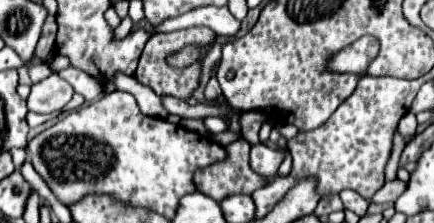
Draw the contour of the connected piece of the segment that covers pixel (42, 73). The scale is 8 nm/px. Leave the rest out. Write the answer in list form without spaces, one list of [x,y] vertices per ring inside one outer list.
[[[40,62],[40,64],[30,64],[30,66],[28,66],[28,74],[30,74],[32,82],[40,82],[40,80],[44,80],[46,76],[50,76],[52,70],[50,70],[44,62]]]

